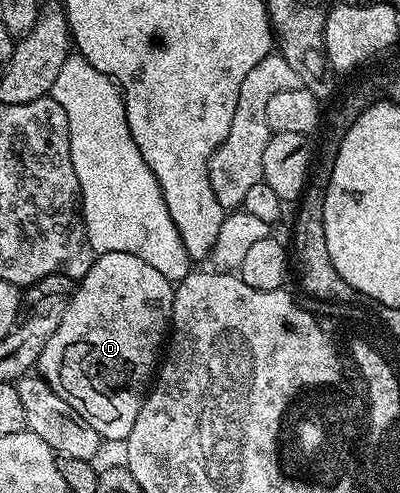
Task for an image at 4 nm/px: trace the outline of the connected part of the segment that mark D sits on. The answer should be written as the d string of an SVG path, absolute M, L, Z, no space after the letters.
M134 253L96 255L92 261L92 268L84 274L83 279L79 280L76 290L67 300L62 321L58 325L58 329L54 329L54 337L50 337L50 341L46 341L46 347L42 349L38 362L40 378L47 381L50 389L54 389L54 393L58 393L58 397L62 397L62 401L66 401L66 405L70 405L70 409L74 409L74 413L78 413L78 417L82 417L82 421L86 421L86 425L90 425L90 429L98 432L101 440L127 440L130 429L134 429L134 421L138 421L138 413L142 409L144 397L148 394L150 384L158 370L158 360L161 358L162 348L165 346L166 336L170 331L173 290L174 285L169 279L162 277L162 273L158 273L158 269L154 269L154 265L146 265L146 261L142 261L142 257L134 257Z

